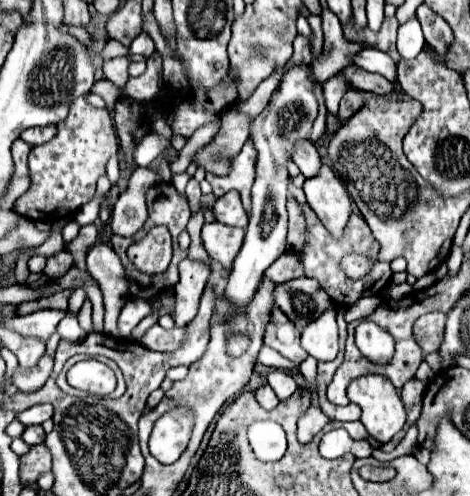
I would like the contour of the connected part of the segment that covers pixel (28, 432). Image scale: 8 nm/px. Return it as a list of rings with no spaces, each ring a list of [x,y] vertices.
[[[28,426],[28,428],[22,432],[22,440],[24,440],[26,444],[30,444],[30,446],[44,442],[44,430],[42,430],[42,426]]]

